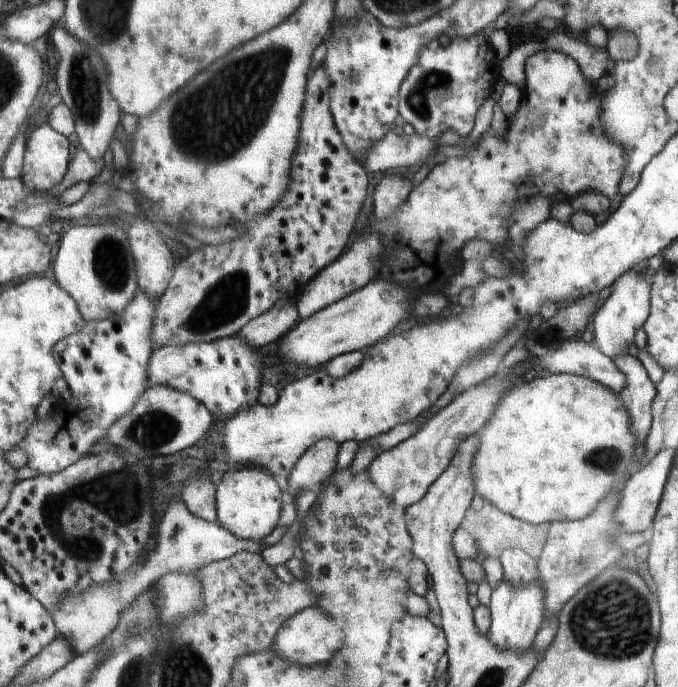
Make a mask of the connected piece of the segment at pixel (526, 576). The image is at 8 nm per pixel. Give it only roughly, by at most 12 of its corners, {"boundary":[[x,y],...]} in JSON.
{"boundary":[[518,548],[500,556],[504,581],[513,589],[537,574],[534,560]]}

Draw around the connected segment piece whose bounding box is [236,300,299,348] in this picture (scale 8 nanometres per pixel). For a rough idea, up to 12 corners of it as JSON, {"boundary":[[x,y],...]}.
{"boundary":[[280,301],[236,335],[264,348],[298,322],[296,301]]}

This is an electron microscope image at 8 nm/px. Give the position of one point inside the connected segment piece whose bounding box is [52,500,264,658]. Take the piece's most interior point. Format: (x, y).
(187, 543)

